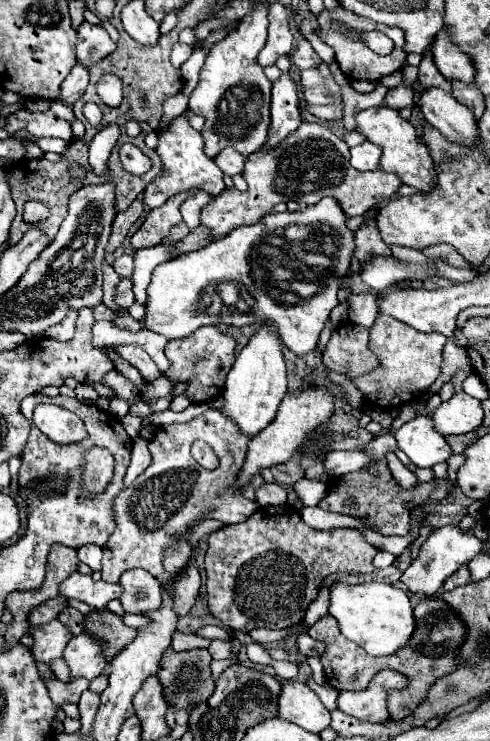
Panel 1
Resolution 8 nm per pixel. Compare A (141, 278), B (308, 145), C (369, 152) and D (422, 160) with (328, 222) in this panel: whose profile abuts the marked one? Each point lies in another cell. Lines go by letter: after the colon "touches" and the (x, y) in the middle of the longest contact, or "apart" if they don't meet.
A: touches (150, 278)
B: touches (331, 198)
C: apart
D: apart

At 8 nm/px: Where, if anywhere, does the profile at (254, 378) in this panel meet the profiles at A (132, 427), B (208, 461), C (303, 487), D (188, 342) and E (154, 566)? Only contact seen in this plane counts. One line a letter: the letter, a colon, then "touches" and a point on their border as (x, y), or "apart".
A: apart
B: apart
C: apart
D: touches (227, 374)
E: touches (236, 424)

